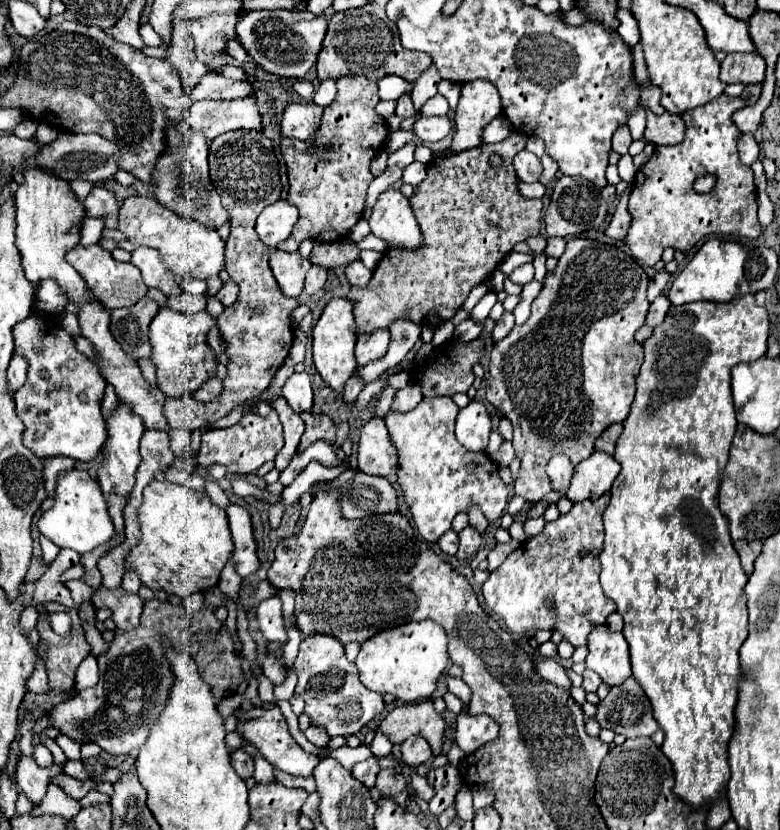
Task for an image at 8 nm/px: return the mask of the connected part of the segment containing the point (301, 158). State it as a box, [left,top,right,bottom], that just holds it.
[278,76,388,252]

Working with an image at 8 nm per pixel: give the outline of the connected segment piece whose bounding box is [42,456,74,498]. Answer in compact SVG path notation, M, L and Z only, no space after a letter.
M58 456L58 458L46 458L42 460L44 462L44 480L46 480L46 490L48 490L48 496L56 496L56 480L62 472L68 472L74 468L74 460L72 458L64 458L64 456Z

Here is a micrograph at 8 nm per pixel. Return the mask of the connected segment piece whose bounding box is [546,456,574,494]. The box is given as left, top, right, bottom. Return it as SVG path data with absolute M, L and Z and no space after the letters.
M564 456L552 458L552 460L548 462L548 466L546 466L546 472L548 472L548 474L560 474L560 492L562 492L562 494L564 494L566 488L570 486L570 478L572 478L572 474L574 474L572 470L574 470L574 468L572 468L570 460L564 458Z

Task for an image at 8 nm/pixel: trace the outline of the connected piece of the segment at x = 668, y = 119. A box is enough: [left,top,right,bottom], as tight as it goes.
[644,114,686,146]

